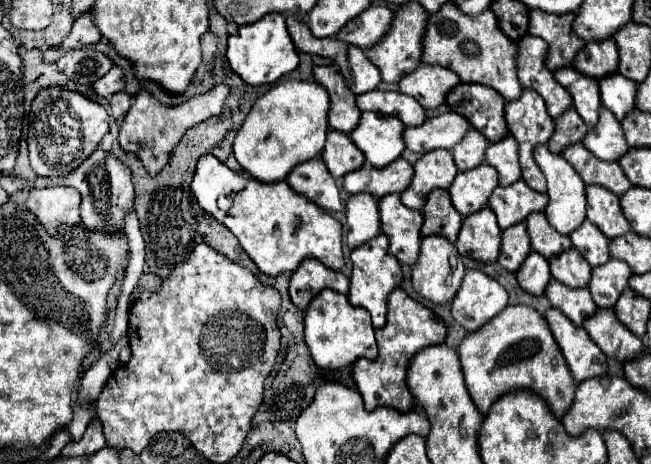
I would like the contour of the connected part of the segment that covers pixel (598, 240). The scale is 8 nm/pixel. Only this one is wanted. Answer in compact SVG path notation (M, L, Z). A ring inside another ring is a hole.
M584 222L578 230L574 230L570 234L570 240L574 244L574 248L582 254L582 258L592 266L602 266L610 260L608 254L608 238L604 234L600 234L600 230L592 224L592 222Z

